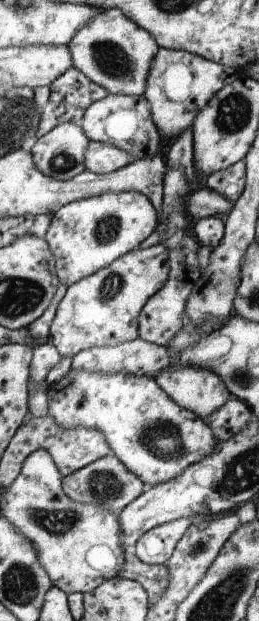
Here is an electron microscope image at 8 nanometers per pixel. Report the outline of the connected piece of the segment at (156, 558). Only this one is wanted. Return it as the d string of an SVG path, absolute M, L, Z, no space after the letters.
M182 517L153 528L136 545L137 557L149 565L165 565L173 557L177 544L190 526L190 522L190 517Z

